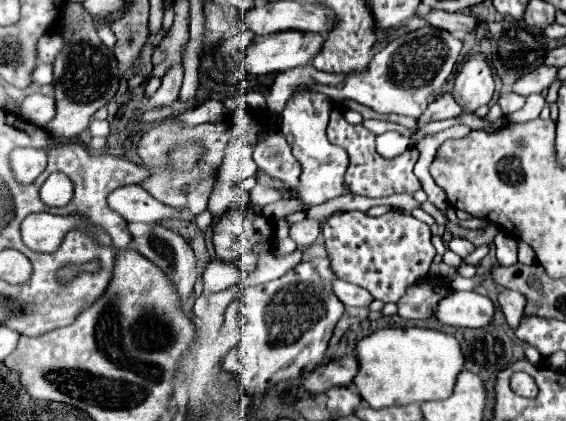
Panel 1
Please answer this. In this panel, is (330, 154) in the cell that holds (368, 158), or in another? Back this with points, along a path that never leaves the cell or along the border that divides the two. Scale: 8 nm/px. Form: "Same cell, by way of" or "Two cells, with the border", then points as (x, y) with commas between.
Two cells, with the border (334, 105), (327, 126), (327, 138), (330, 143), (342, 147), (348, 154), (349, 165), (343, 180), (350, 193)

